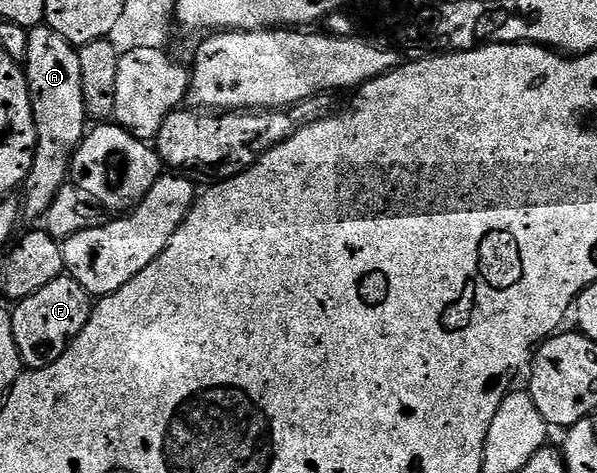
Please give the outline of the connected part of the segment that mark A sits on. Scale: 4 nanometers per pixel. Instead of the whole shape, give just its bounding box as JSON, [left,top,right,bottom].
[21,23,89,221]

